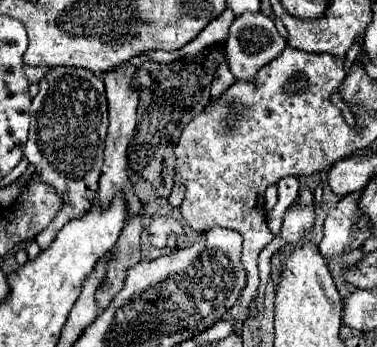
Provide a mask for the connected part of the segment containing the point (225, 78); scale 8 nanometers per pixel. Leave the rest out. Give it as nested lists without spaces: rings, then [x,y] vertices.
[[[226,58],[216,66],[214,70],[214,82],[212,82],[212,98],[220,98],[220,94],[230,88],[234,84],[234,76],[232,72],[228,70],[228,64],[226,64]]]

